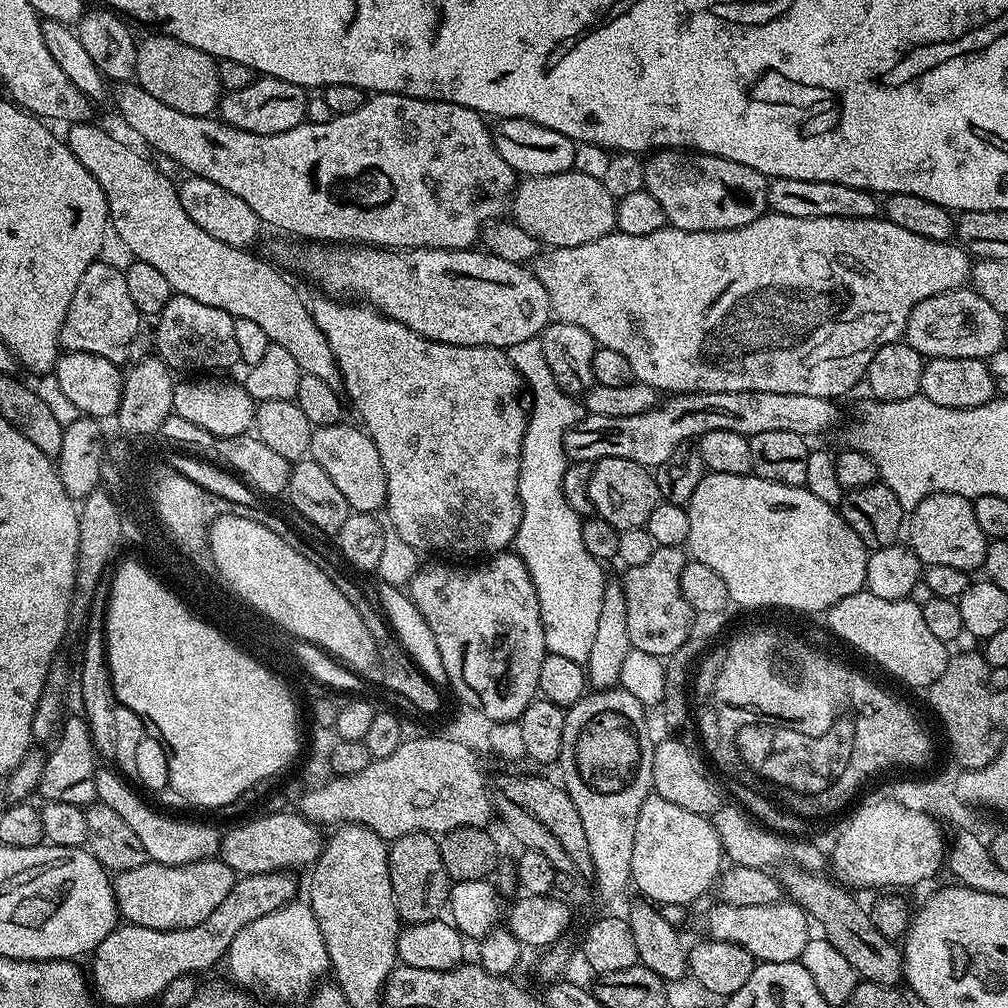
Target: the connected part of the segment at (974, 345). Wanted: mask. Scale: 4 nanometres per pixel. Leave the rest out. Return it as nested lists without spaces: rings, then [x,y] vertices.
[[[961,286],[946,290],[918,302],[906,322],[903,339],[925,358],[974,358],[987,361],[1000,348],[1005,347],[1005,317],[986,298],[972,291],[971,287]]]

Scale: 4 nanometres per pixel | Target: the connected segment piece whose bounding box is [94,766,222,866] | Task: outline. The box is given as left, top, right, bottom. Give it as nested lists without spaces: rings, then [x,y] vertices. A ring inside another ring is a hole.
[[[100,766],[96,769],[94,777],[96,800],[110,806],[110,810],[115,810],[130,826],[130,830],[134,830],[134,834],[142,838],[142,846],[146,850],[149,861],[182,866],[199,860],[211,860],[219,853],[221,829],[211,828],[208,824],[195,824],[192,820],[175,820],[164,812],[155,812],[119,771],[111,772],[108,768],[110,767]]]

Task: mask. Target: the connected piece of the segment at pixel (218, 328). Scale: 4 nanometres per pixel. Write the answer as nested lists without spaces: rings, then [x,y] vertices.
[[[173,294],[155,324],[155,351],[173,373],[220,374],[223,368],[240,364],[238,341],[234,338],[234,318],[226,310],[218,310],[218,306],[206,306],[206,302],[194,302],[194,298]]]

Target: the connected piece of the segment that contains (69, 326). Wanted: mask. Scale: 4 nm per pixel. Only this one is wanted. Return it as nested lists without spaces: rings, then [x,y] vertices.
[[[97,262],[82,274],[82,282],[78,282],[78,290],[74,290],[70,310],[66,310],[60,331],[60,347],[64,352],[98,354],[107,360],[124,362],[140,323],[142,317],[138,306],[134,306],[134,298],[130,298],[124,272],[112,264]]]

